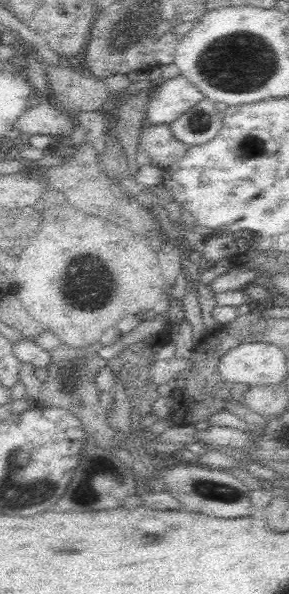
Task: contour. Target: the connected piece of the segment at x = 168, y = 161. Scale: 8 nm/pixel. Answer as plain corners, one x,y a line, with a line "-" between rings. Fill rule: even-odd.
146,124
140,133
139,147
147,151
147,156
155,166
169,166
175,163
177,159
180,159
187,151
188,147
185,146
181,141
178,141
168,125
148,125

